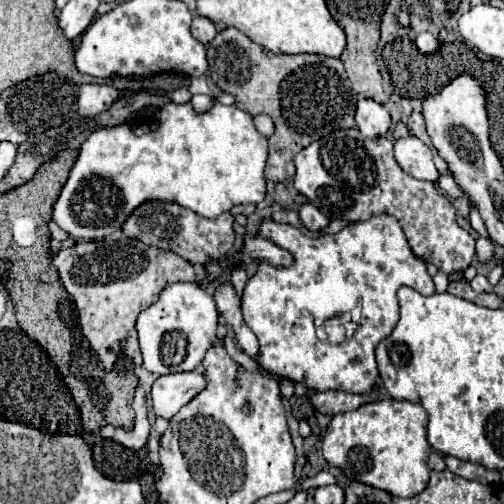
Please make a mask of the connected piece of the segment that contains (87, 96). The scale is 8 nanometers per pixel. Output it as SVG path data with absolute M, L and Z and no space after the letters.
M82 85L80 87L80 101L78 101L78 113L82 117L94 117L116 101L118 91L110 85Z

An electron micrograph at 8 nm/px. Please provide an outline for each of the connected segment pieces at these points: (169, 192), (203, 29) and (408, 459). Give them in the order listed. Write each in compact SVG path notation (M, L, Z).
M166 103L164 105L164 111L160 115L160 127L156 131L150 131L146 135L140 135L136 137L130 129L130 125L122 123L122 125L116 125L116 127L100 127L96 129L88 139L86 143L80 147L80 153L78 153L78 159L70 171L70 177L66 181L66 185L62 187L62 193L56 201L56 205L53 207L52 219L64 229L70 233L70 237L82 237L82 239L104 239L106 235L114 233L120 229L120 225L130 217L130 213L134 211L134 207L138 207L140 203L144 201L150 201L150 199L162 199L162 201L176 201L178 205L182 207L188 207L192 209L194 213L202 215L202 217L208 217L208 219L214 219L218 217L220 213L224 211L230 211L234 205L240 205L240 203L260 203L264 201L264 195L266 195L266 179L264 179L264 165L266 165L266 159L268 159L268 139L264 135L260 135L254 127L254 121L252 121L252 115L238 109L236 105L232 107L226 107L222 103L214 103L214 107L204 113L204 115L196 115L192 105L186 103L186 105L174 105L174 103Z
M194 15L194 17L192 17L192 35L194 35L194 39L198 39L200 43L208 45L208 43L216 37L216 27L214 27L214 23L212 23L210 19Z
M396 399L372 401L354 411L334 415L322 439L322 451L326 461L342 469L348 479L358 479L394 497L414 497L426 489L430 477L428 457L432 447L426 441L426 425L428 413L418 403Z

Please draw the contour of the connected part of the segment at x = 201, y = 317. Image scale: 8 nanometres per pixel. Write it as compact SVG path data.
M196 283L168 285L160 293L160 299L140 313L136 323L144 367L156 375L194 371L202 363L210 345L218 341L216 325L218 325L216 303L200 285Z

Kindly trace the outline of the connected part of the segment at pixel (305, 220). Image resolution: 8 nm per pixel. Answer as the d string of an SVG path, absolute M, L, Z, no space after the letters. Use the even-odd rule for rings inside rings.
M304 203L298 211L298 217L300 217L300 223L308 229L308 231L324 231L328 227L328 219L312 205L312 203Z

